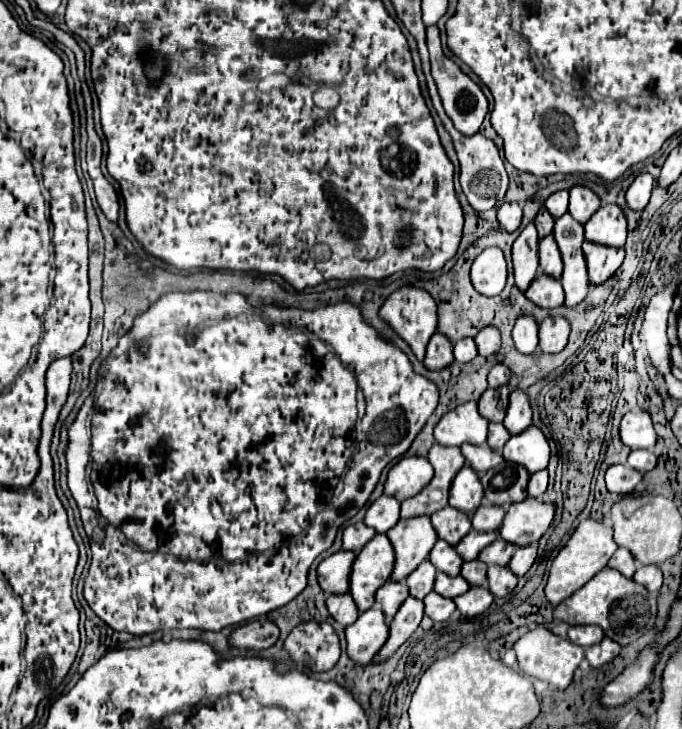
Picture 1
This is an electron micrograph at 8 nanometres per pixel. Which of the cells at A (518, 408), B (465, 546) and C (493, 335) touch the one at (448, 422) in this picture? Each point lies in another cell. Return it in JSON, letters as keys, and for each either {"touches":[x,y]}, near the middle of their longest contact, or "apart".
{"A":"apart","B":"apart","C":"apart"}

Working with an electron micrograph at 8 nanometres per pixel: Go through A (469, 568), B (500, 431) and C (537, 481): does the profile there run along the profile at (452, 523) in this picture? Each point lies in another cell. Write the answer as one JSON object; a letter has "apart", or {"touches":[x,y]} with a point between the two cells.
{"A":"apart","B":"apart","C":"apart"}

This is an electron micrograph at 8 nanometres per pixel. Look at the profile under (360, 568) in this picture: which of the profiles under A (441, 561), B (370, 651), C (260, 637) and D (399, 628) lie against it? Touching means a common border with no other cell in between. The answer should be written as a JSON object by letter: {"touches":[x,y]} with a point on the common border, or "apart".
{"A":"apart","B":{"touches":[368,609]},"C":"apart","D":"apart"}

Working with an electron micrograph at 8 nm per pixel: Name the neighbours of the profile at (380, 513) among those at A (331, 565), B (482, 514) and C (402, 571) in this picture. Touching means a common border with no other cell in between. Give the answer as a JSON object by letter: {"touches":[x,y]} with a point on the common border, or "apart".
{"A":"apart","B":"apart","C":{"touches":[393,526]}}

